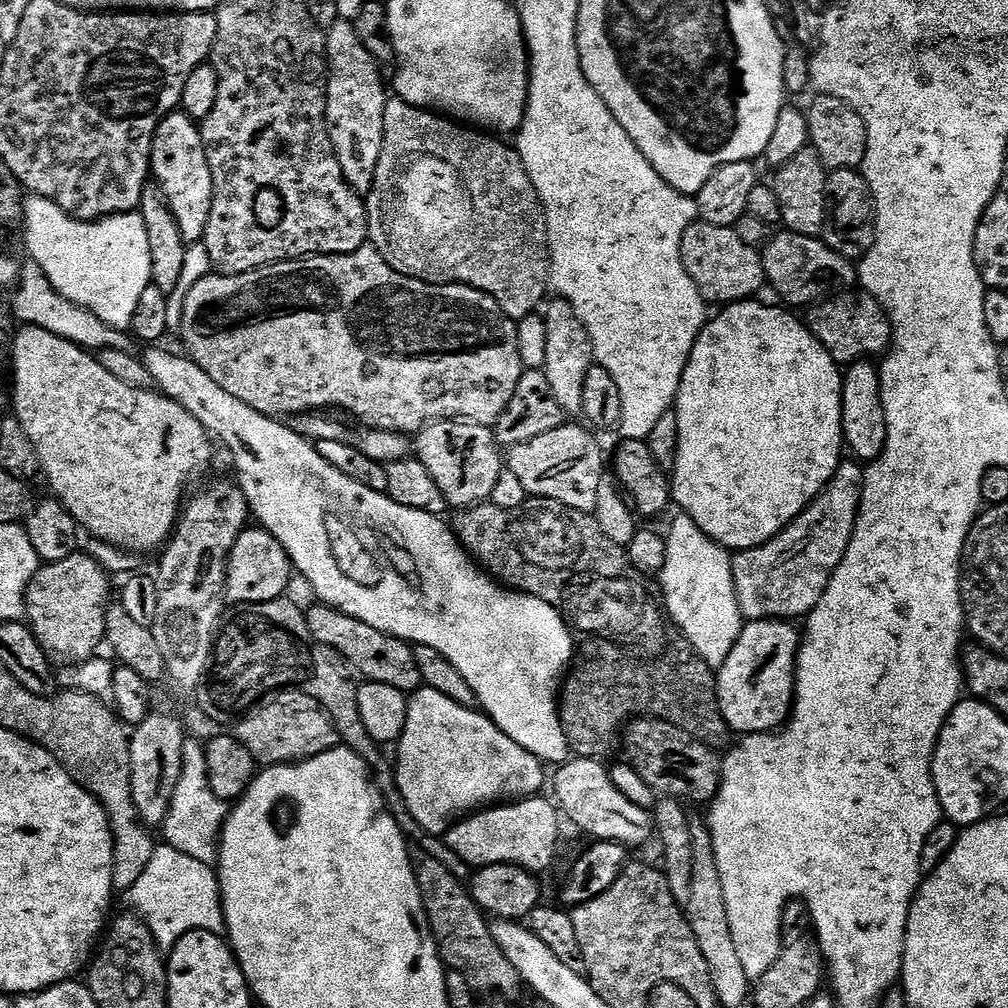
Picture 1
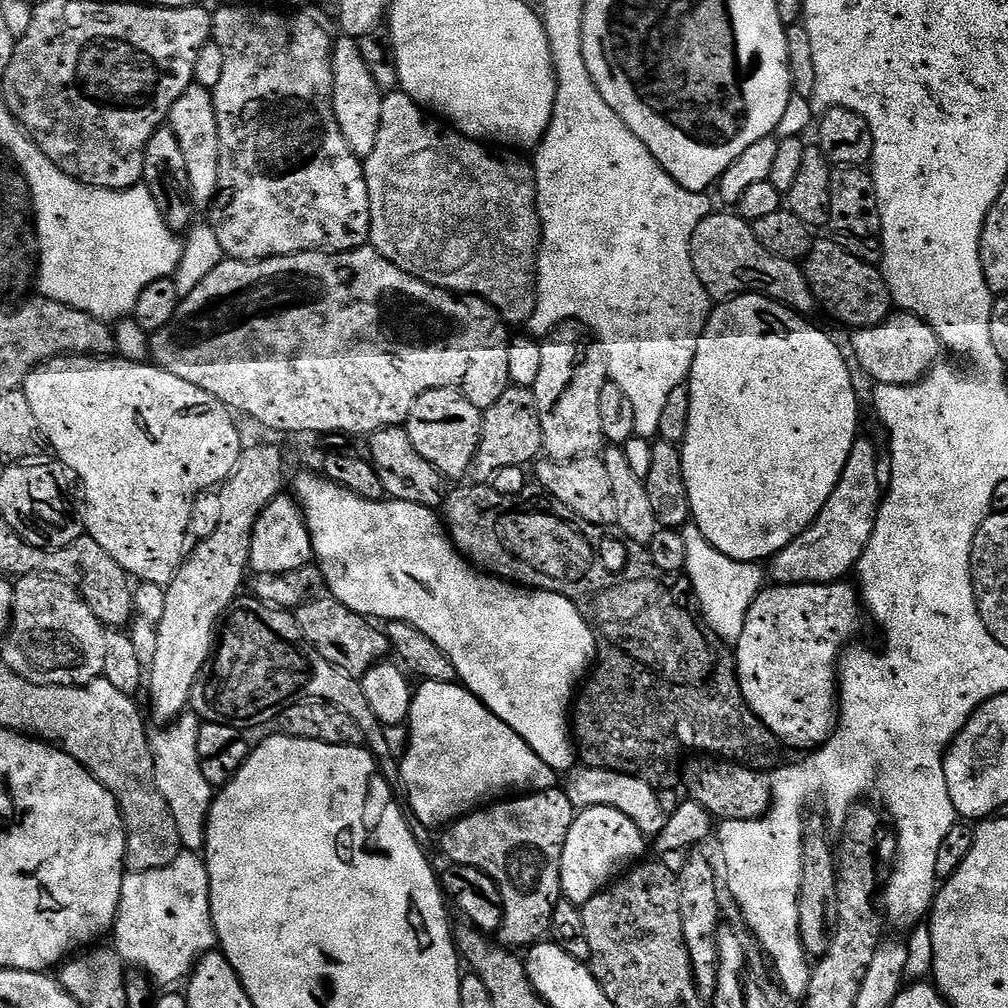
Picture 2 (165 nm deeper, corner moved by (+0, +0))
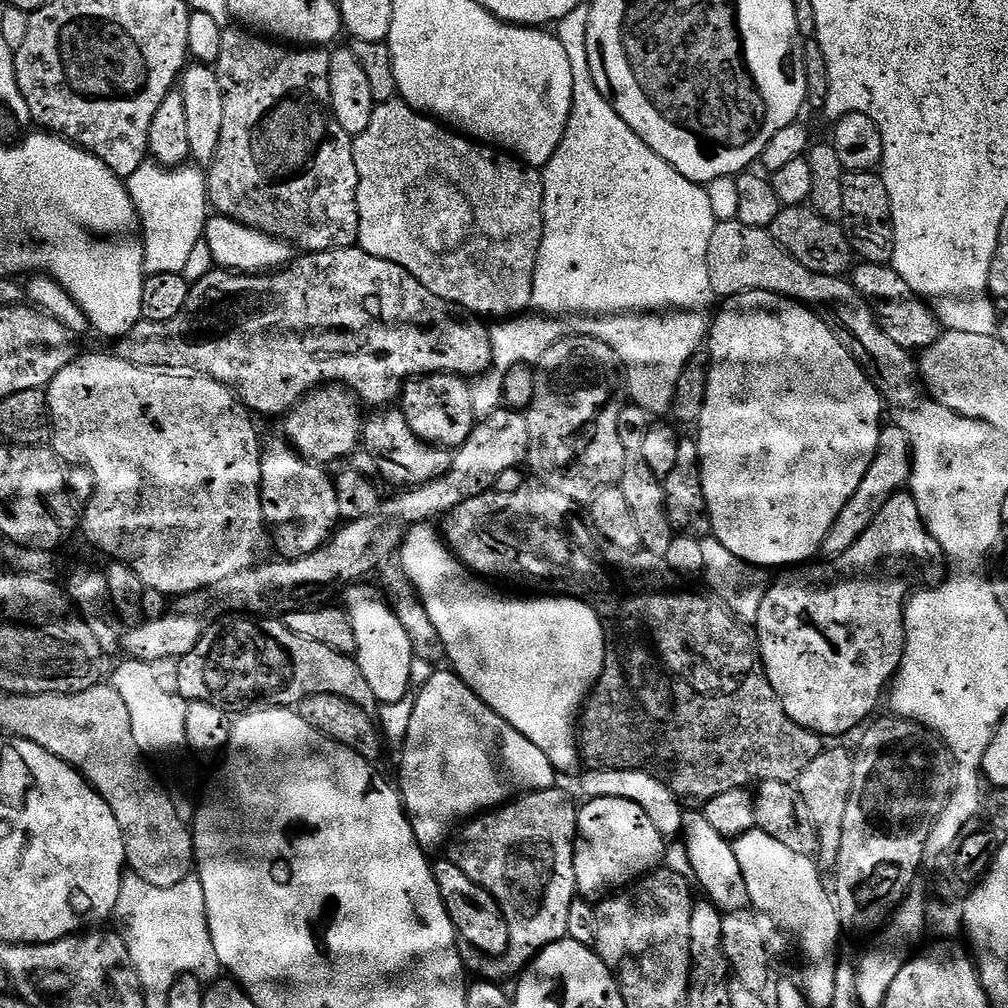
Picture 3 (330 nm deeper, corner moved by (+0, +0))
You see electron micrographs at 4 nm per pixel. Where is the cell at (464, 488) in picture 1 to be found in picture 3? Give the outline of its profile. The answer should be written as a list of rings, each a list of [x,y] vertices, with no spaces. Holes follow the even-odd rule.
[[[433,374],[417,376],[405,383],[402,388],[402,411],[410,430],[418,434],[427,444],[455,450],[472,433],[477,416],[472,411],[472,391],[459,376]]]

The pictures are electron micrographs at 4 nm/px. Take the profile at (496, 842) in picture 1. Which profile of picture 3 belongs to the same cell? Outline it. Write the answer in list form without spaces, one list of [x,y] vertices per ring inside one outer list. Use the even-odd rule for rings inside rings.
[[[557,786],[537,792],[526,792],[500,805],[499,808],[485,811],[469,819],[451,837],[447,845],[447,859],[452,860],[454,866],[458,866],[462,874],[466,874],[466,878],[481,884],[495,898],[510,930],[510,942],[501,956],[483,956],[481,952],[461,951],[460,960],[471,975],[472,972],[476,975],[473,977],[493,982],[505,982],[504,980],[510,979],[511,976],[519,977],[543,948],[565,939],[568,935],[567,918],[570,904],[578,896],[574,878],[578,804],[575,804],[562,788]]]

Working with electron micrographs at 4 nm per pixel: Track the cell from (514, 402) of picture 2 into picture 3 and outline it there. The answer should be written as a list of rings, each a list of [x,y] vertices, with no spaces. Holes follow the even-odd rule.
[[[507,406],[496,408],[488,416],[477,419],[466,442],[462,442],[460,447],[452,452],[452,465],[446,474],[417,488],[397,491],[392,494],[396,496],[390,497],[389,500],[388,497],[381,499],[380,504],[370,514],[358,516],[354,520],[347,521],[343,526],[337,527],[336,531],[328,537],[328,541],[318,550],[314,550],[314,554],[306,554],[297,560],[280,558],[277,559],[277,564],[260,562],[254,568],[238,570],[238,574],[230,574],[230,578],[222,578],[222,582],[212,584],[208,588],[197,592],[187,592],[169,607],[166,614],[162,614],[162,618],[144,620],[129,627],[122,636],[123,655],[129,660],[141,660],[156,666],[159,665],[159,660],[174,659],[175,661],[177,658],[183,658],[190,650],[194,650],[196,643],[204,637],[206,621],[215,622],[225,614],[251,614],[268,618],[273,614],[283,614],[321,605],[325,601],[323,599],[328,597],[335,588],[343,589],[353,582],[363,581],[368,578],[364,576],[370,575],[376,567],[377,571],[391,557],[388,555],[391,552],[393,555],[397,551],[402,540],[401,530],[407,530],[414,524],[435,521],[435,516],[436,519],[443,518],[447,512],[454,510],[454,506],[466,502],[466,498],[474,498],[481,496],[484,492],[493,491],[500,474],[511,468],[520,468],[527,461],[529,440],[528,418],[523,411]]]

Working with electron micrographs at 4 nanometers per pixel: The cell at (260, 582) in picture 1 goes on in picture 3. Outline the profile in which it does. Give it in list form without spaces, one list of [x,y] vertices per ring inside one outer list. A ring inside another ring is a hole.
[[[265,439],[260,453],[260,501],[262,502],[262,514],[264,522],[270,529],[271,543],[276,543],[279,555],[285,560],[297,560],[306,554],[314,554],[328,537],[336,531],[338,521],[341,519],[338,510],[338,498],[336,497],[336,485],[331,475],[327,476],[325,469],[319,464],[304,459],[287,439]]]

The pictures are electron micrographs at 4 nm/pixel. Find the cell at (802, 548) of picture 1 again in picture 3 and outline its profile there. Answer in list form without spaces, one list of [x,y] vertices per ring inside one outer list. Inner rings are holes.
[[[895,426],[881,427],[878,448],[870,462],[868,473],[858,482],[858,488],[854,490],[854,494],[838,514],[832,529],[826,534],[822,547],[823,555],[826,554],[829,556],[828,558],[835,558],[841,552],[845,552],[868,529],[870,522],[874,522],[878,510],[882,510],[882,506],[888,498],[896,495],[907,485],[911,474],[912,447],[908,442],[908,436],[903,430]]]

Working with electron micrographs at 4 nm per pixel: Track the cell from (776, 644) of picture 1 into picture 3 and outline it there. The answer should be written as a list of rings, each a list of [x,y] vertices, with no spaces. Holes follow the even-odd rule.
[[[901,490],[888,498],[882,506],[882,510],[878,510],[874,522],[870,522],[868,529],[845,552],[841,552],[839,556],[835,557],[834,562],[829,563],[832,564],[829,568],[823,568],[822,565],[816,563],[812,562],[807,566],[785,571],[783,574],[777,575],[780,577],[773,584],[771,581],[765,587],[764,597],[758,606],[758,614],[754,621],[754,636],[758,641],[760,663],[764,666],[764,677],[768,680],[768,685],[772,687],[772,693],[778,698],[782,710],[795,724],[802,726],[808,732],[815,732],[821,738],[829,738],[828,736],[844,736],[847,732],[854,731],[856,727],[859,729],[873,715],[871,712],[875,710],[876,703],[879,700],[881,703],[892,677],[900,668],[900,655],[904,653],[903,605],[904,597],[907,597],[910,592],[908,583],[918,579],[919,576],[932,576],[939,568],[941,571],[945,567],[946,561],[944,552],[926,530],[911,491]]]

